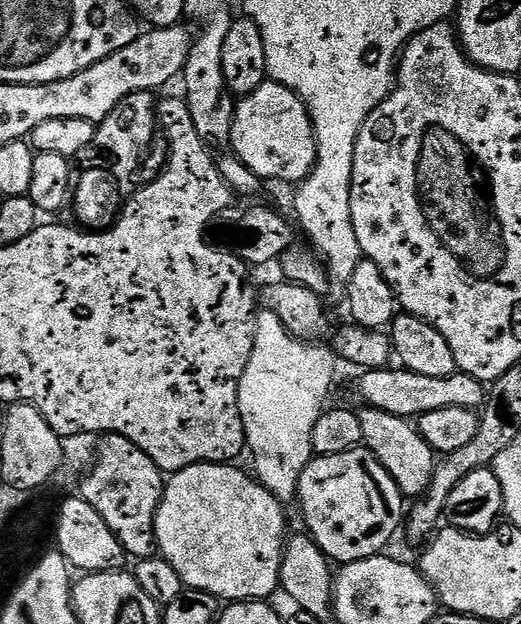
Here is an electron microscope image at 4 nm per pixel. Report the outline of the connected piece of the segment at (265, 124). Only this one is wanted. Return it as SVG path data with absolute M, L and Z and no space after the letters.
M270 79L236 104L230 148L264 182L281 180L296 186L316 165L316 135L308 108L296 92Z

